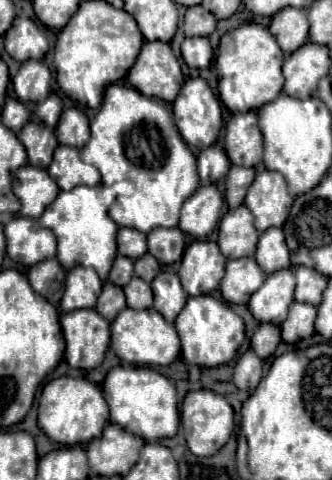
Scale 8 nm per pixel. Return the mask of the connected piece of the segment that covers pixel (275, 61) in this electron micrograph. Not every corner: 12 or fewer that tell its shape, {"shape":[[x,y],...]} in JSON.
{"shape":[[261,24],[221,36],[215,70],[231,112],[283,88],[283,52]]}

